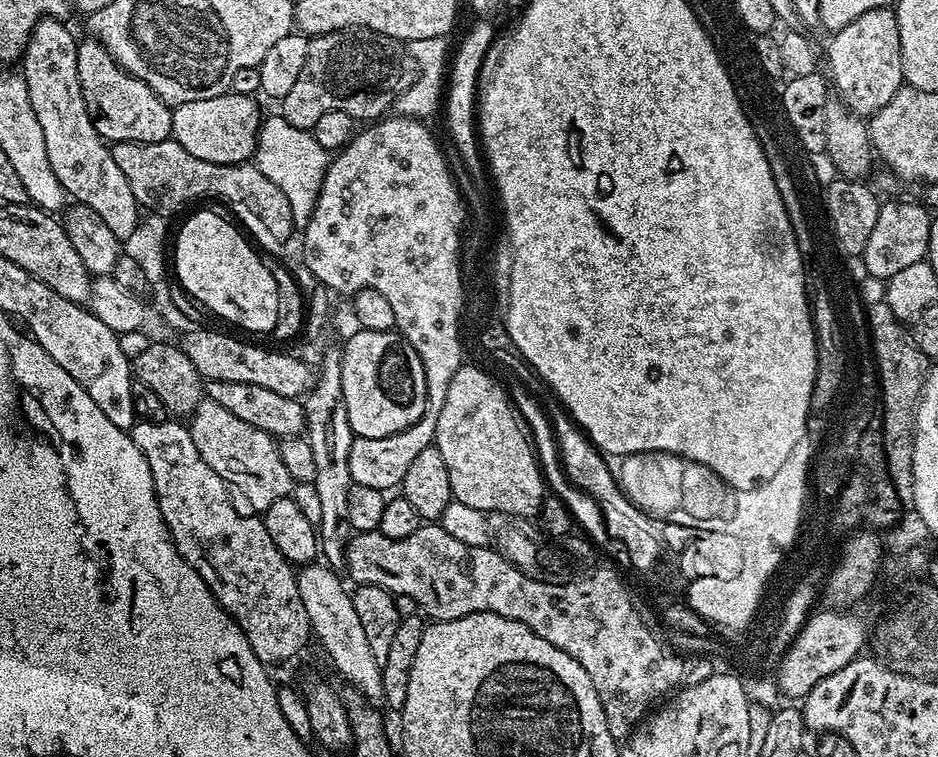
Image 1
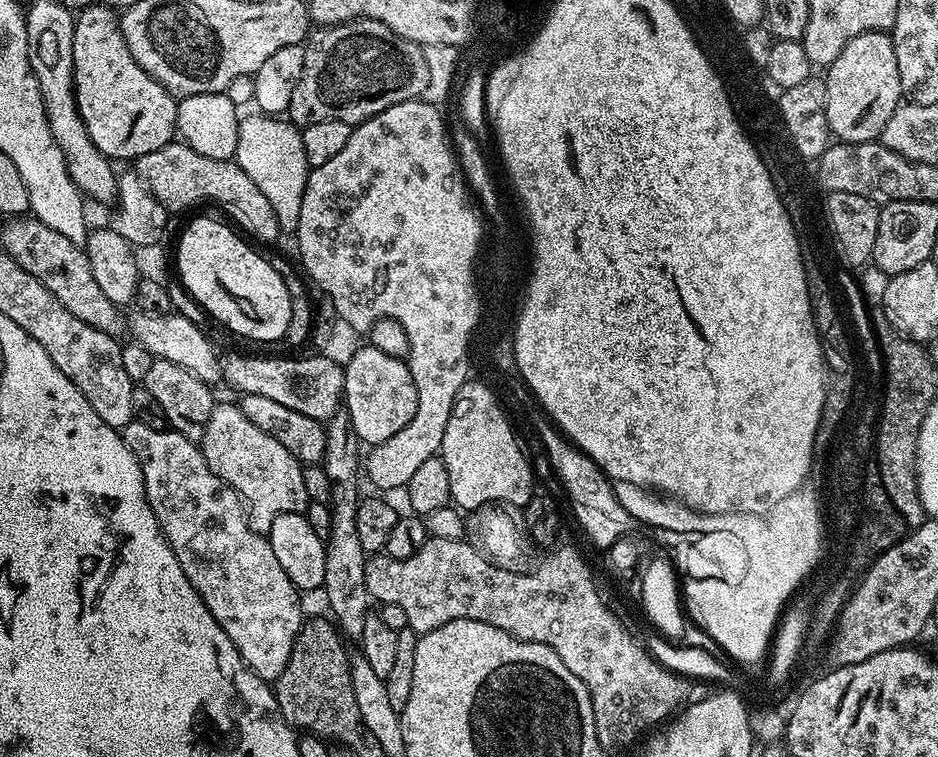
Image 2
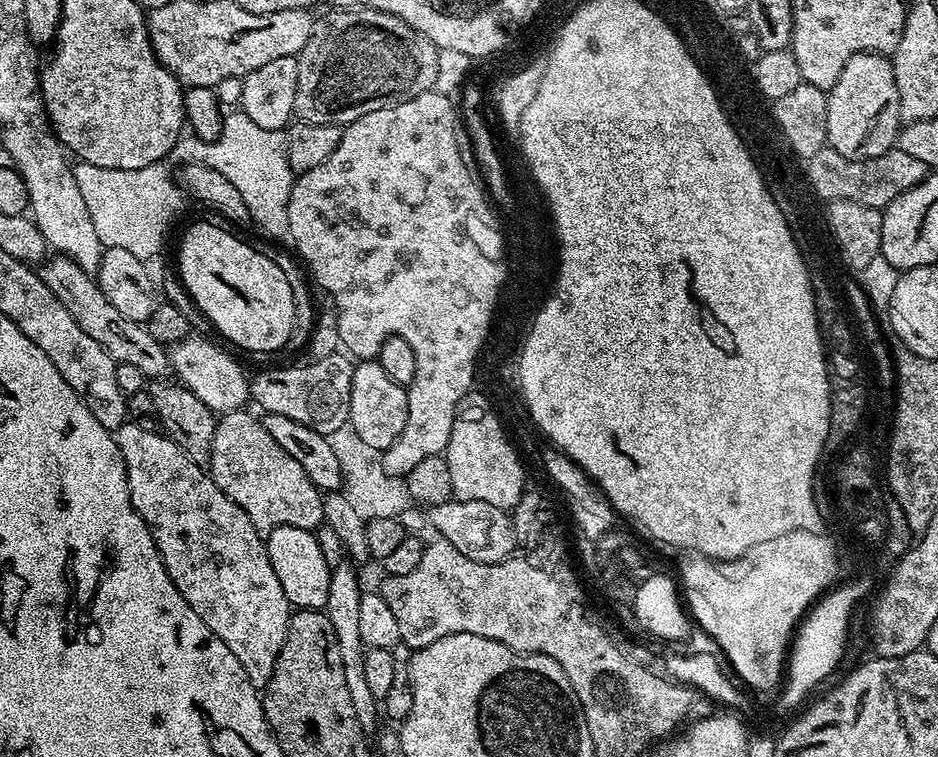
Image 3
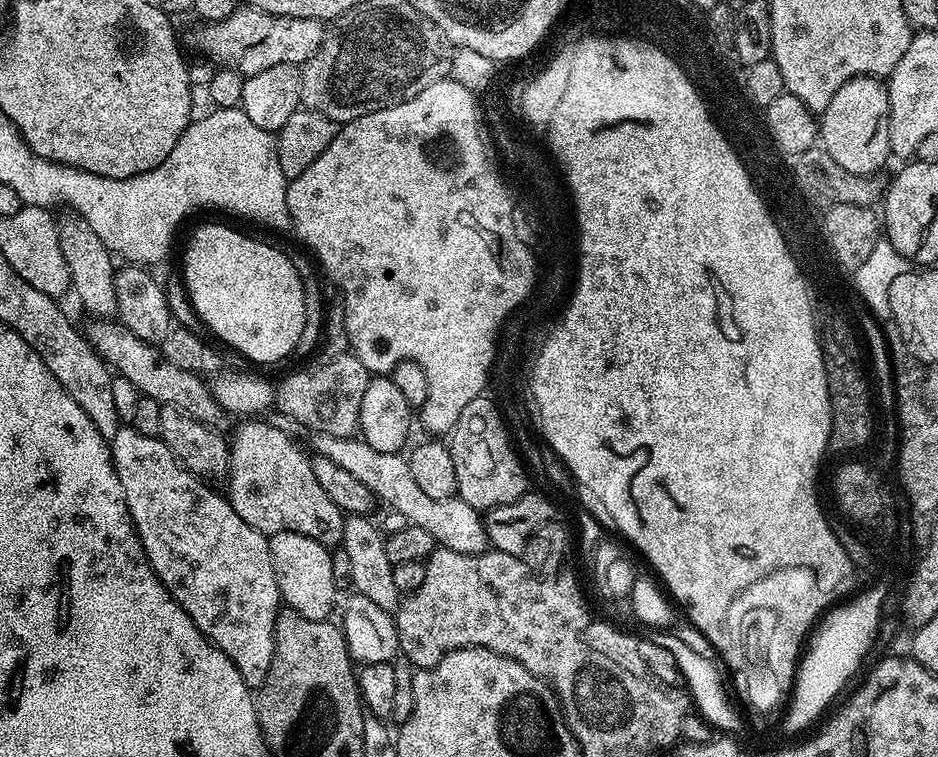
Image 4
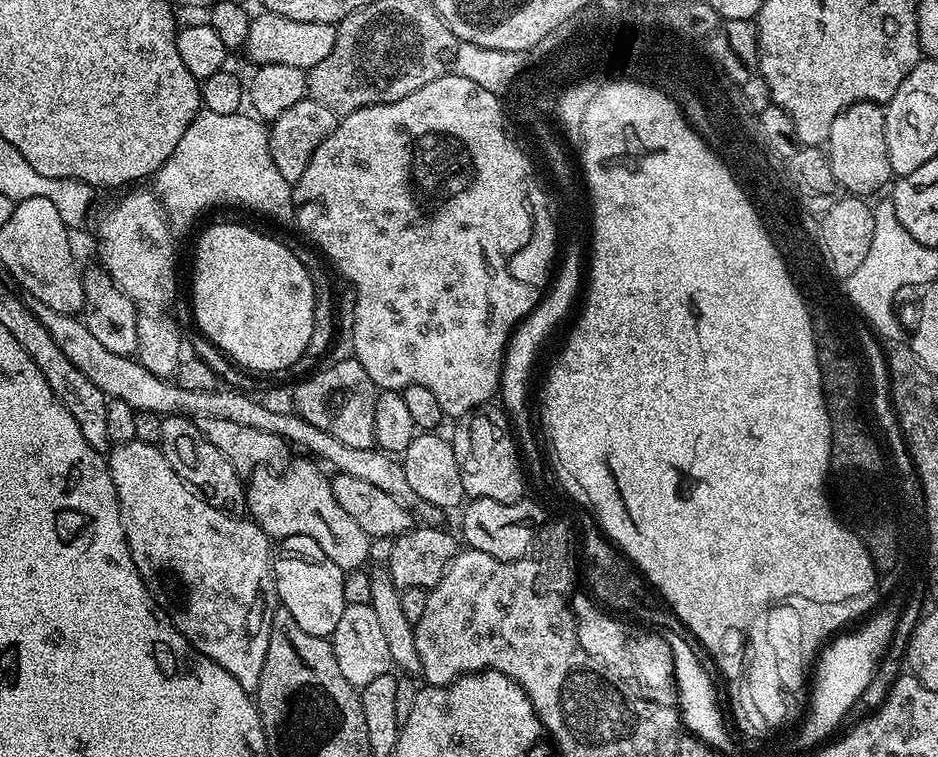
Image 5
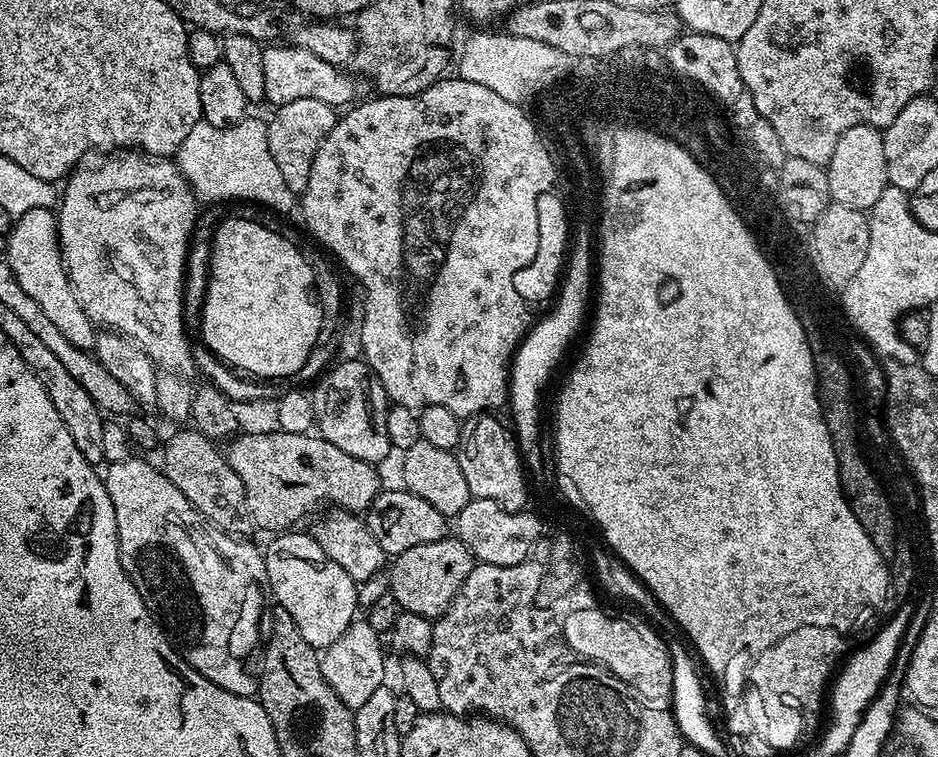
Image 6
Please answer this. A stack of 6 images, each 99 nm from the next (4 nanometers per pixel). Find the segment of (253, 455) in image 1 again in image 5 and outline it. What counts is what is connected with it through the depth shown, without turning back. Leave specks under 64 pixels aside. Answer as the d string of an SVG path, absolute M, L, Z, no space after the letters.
M308 460L298 461L281 476L276 470L257 470L251 473L246 480L247 515L256 521L256 525L269 538L277 541L282 541L287 536L314 538L314 542L322 546L326 558L330 558L334 566L345 570L363 569L373 541L366 530L362 530L362 526L358 526L358 522L354 522L354 518L350 518L350 514L346 514L342 506L338 506L331 479L320 473L321 465Z

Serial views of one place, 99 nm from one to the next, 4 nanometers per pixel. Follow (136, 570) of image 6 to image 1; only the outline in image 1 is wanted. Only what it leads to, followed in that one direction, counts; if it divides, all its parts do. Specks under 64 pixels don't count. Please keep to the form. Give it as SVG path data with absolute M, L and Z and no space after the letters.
M172 418L162 422L137 419L130 429L130 435L142 450L146 462L150 462L158 506L178 554L198 573L202 582L206 582L218 603L234 617L236 624L246 634L254 654L266 666L280 664L298 655L300 647L310 640L306 606L302 606L302 598L298 594L293 565L289 564L278 546L274 546L270 534L266 534L263 519L252 514L243 516L232 505L233 493L224 480L218 478L218 474L214 474L206 462L202 462L202 454L198 454L198 446L194 446L194 438L183 423Z

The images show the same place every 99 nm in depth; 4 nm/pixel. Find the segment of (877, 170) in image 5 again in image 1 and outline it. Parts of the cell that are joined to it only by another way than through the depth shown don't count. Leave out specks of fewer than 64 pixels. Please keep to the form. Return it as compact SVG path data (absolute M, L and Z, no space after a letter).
M879 8L878 10L866 10L866 14L854 18L850 26L842 26L839 32L831 33L832 41L828 44L828 68L831 83L840 93L839 99L851 112L857 116L871 118L904 84L904 71L902 70L902 50L898 38L898 18L892 8Z

